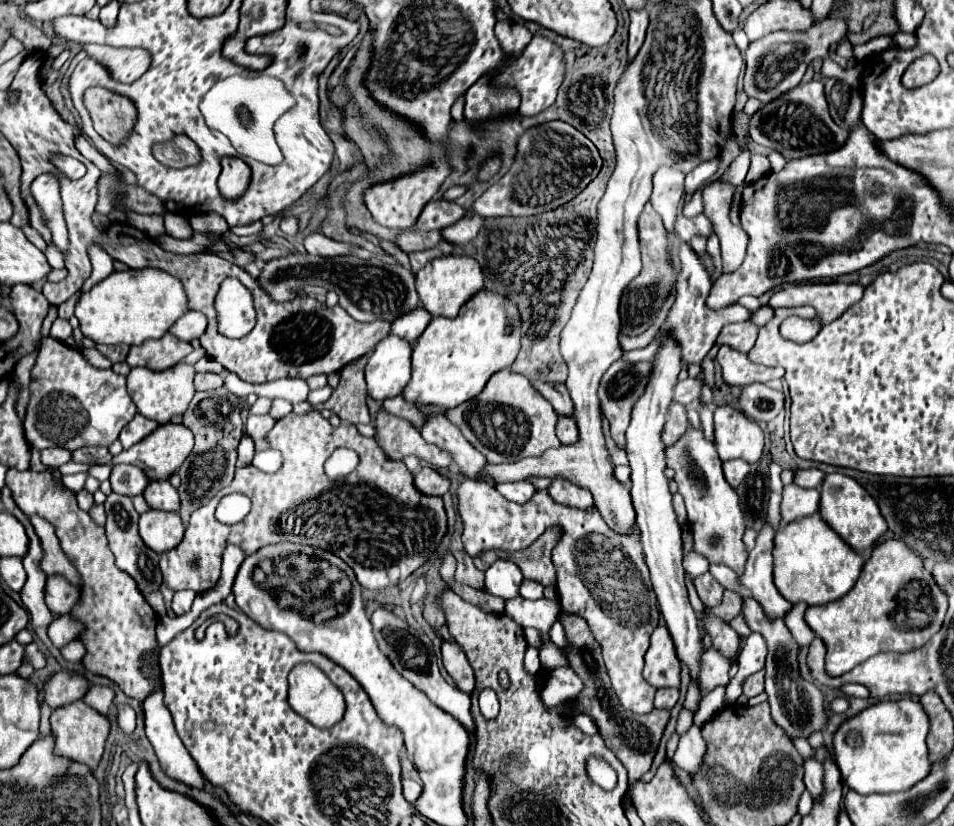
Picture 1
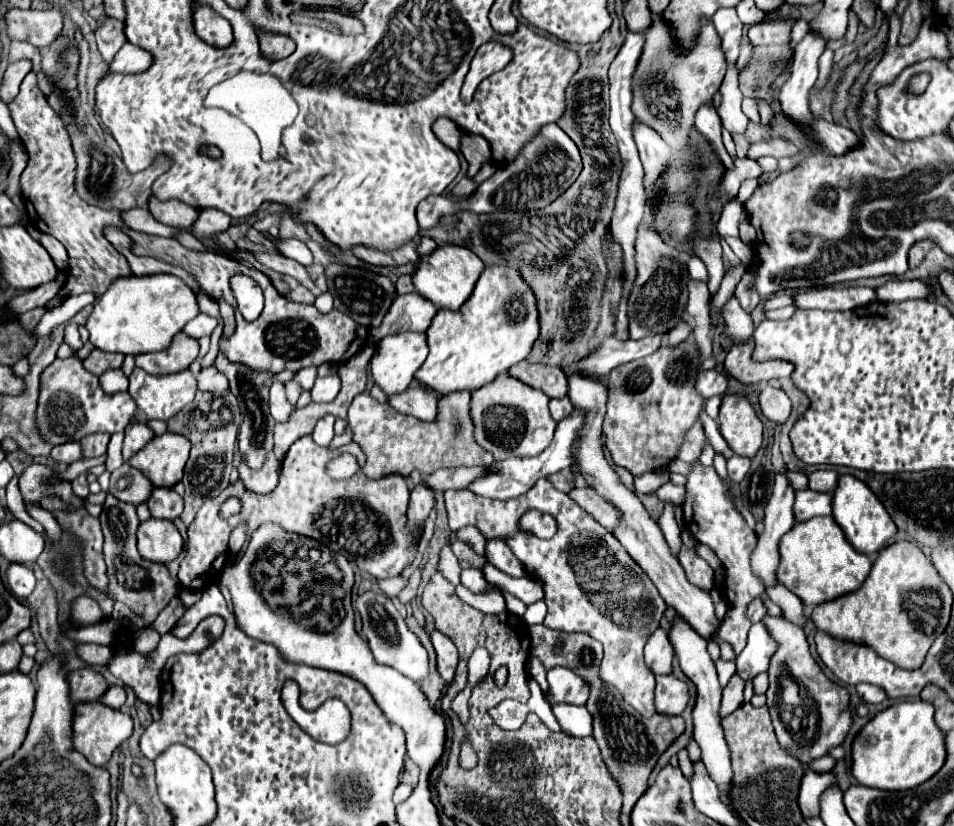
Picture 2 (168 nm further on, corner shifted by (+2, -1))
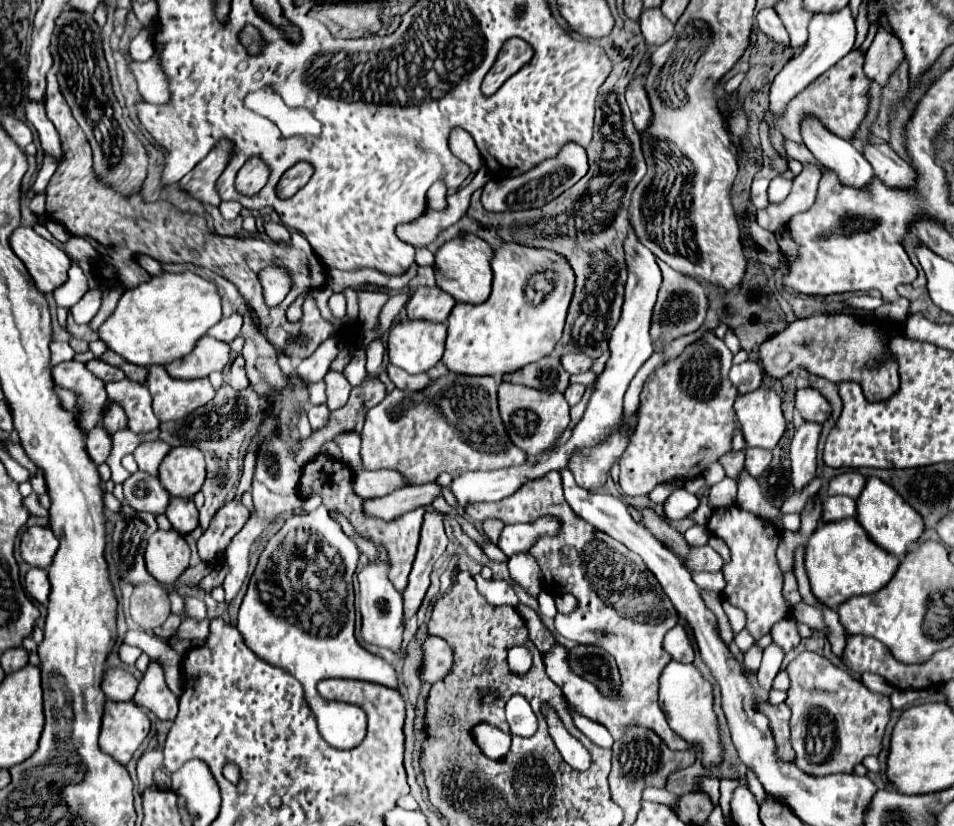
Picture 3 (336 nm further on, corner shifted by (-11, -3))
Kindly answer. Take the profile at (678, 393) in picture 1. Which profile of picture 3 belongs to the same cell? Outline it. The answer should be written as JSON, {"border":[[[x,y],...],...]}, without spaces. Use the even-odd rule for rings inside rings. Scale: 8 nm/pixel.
{"border":[[[746,361],[742,365],[734,365],[730,369],[730,381],[738,389],[738,393],[750,393],[762,385],[764,369],[758,361]]]}

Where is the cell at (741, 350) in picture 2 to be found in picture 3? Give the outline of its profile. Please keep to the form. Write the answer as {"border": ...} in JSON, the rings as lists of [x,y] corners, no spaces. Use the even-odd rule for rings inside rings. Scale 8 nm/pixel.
{"border":[[[812,315],[789,324],[781,333],[760,347],[760,359],[768,375],[784,377],[792,369],[804,367],[828,381],[856,381],[862,385],[870,403],[884,401],[900,389],[898,365],[878,335],[878,321],[858,319],[850,315]]]}

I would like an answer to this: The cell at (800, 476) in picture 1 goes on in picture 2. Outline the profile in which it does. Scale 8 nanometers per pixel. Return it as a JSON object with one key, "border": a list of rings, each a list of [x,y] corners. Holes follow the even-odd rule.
{"border":[[[821,469],[821,471],[813,471],[809,475],[809,489],[813,489],[813,491],[833,493],[835,485],[837,485],[837,473],[835,471]]]}

